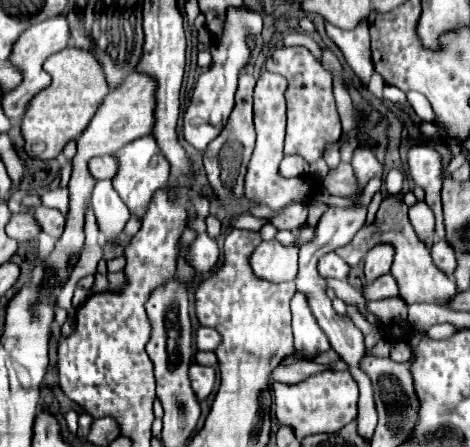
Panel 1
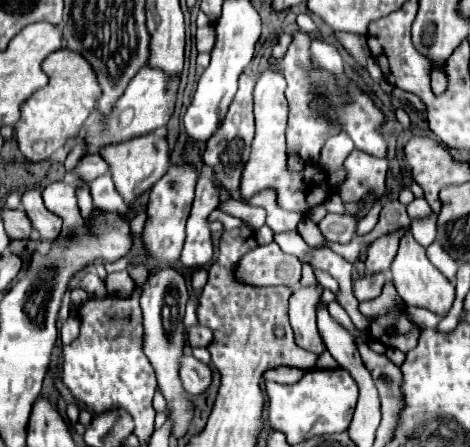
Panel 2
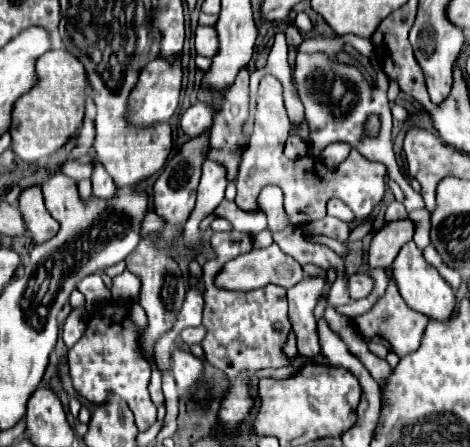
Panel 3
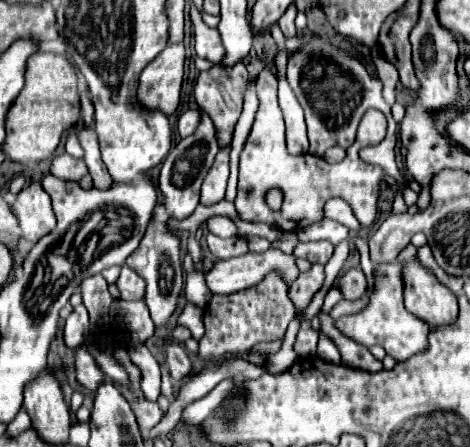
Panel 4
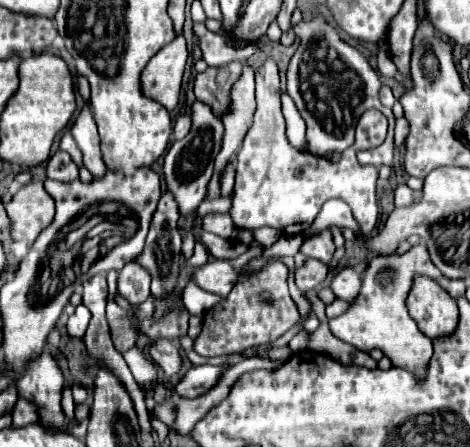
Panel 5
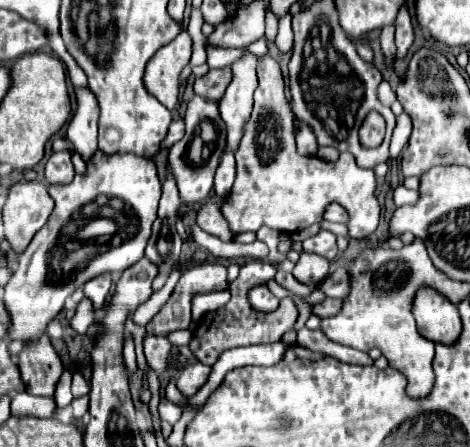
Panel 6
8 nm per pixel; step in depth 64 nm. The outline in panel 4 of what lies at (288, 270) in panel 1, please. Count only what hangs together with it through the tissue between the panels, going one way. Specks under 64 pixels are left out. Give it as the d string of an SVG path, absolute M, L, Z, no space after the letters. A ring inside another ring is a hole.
M266 250L262 254L248 252L238 258L218 260L204 278L212 294L232 294L258 284L270 270L280 270L288 284L292 284L298 276L294 256L280 250Z

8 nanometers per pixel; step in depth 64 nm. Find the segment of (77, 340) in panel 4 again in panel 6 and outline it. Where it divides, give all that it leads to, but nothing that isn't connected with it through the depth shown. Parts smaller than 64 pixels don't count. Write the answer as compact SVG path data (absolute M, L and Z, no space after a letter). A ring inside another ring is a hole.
M84 298L78 306L76 306L76 314L74 318L70 320L70 326L78 332L78 334L84 334L92 324L94 324L94 318L96 318L96 308L92 308L92 302L88 298Z

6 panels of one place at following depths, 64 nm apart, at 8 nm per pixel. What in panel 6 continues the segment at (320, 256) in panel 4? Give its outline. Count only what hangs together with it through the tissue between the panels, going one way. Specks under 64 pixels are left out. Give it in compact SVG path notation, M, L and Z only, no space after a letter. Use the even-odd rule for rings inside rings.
M320 230L316 236L304 240L302 248L304 248L304 252L314 252L314 254L320 254L328 260L334 260L338 254L336 236L332 232L326 232L326 230Z

